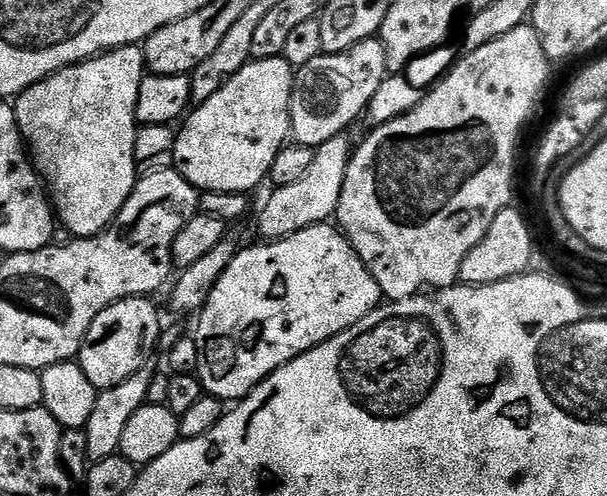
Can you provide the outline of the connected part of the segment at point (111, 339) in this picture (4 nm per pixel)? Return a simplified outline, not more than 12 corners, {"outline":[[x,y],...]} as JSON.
{"outline":[[146,296],[101,310],[77,363],[95,389],[121,386],[161,344]]}

